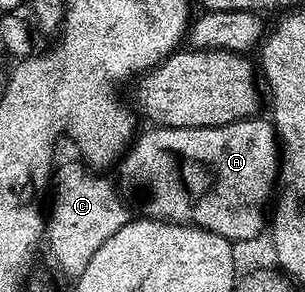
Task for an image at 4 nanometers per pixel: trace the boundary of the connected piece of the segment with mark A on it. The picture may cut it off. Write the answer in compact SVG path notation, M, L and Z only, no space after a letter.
M247 118L212 127L149 127L148 131L141 131L134 138L118 167L132 183L147 188L149 196L146 208L149 217L169 223L195 224L232 242L254 240L261 234L265 224L267 227L268 205L280 176L279 135L269 119L258 119Z

